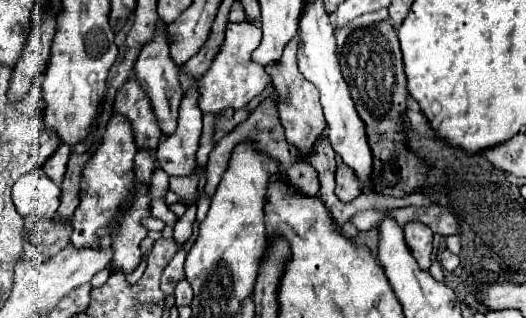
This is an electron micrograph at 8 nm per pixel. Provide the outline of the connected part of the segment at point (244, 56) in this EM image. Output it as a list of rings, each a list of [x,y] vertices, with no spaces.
[[[230,23],[226,29],[226,41],[220,55],[214,59],[210,71],[198,83],[198,107],[202,113],[218,115],[226,109],[242,109],[246,107],[256,95],[264,91],[270,83],[270,75],[256,63],[252,63],[250,55],[260,43],[260,27],[252,23]]]

